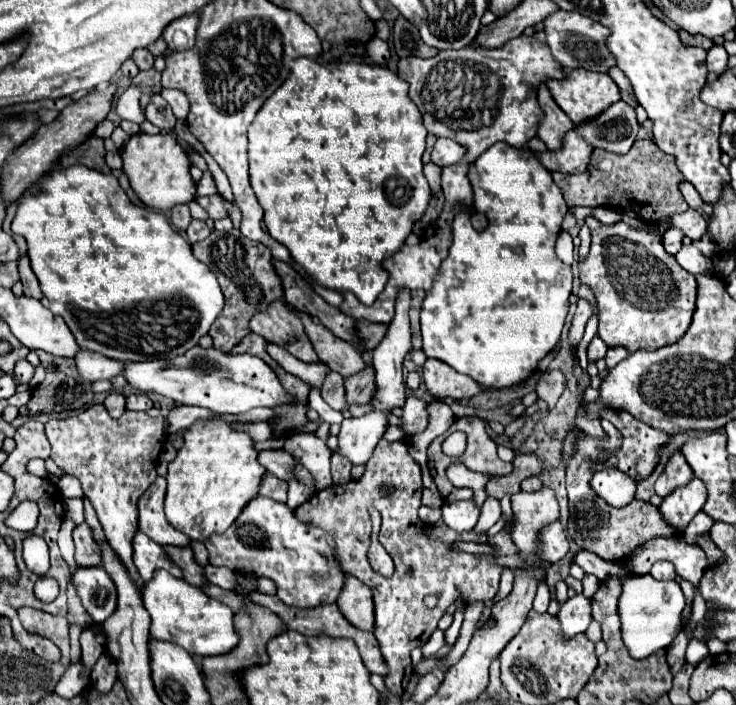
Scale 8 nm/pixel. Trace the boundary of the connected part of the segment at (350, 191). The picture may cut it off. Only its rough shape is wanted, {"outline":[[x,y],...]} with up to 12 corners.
{"outline":[[296,59],[248,127],[268,233],[372,305],[432,191],[390,69]]}

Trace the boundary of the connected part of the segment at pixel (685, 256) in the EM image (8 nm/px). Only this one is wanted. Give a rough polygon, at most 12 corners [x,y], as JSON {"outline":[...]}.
{"outline":[[694,245],[676,253],[678,261],[692,275],[710,273],[712,259]]}

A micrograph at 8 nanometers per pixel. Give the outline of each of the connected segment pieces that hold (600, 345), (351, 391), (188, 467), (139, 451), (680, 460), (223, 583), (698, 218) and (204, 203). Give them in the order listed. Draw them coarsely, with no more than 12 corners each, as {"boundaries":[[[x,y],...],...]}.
{"boundaries":[[[596,335],[588,345],[588,359],[604,357],[608,345]],[[362,351],[366,367],[344,379],[350,403],[368,403],[376,395],[372,351]],[[198,421],[168,465],[164,511],[224,533],[266,469],[246,433]],[[102,403],[46,423],[50,459],[80,479],[132,565],[136,503],[156,479],[164,417]],[[674,451],[656,481],[656,495],[666,497],[692,479],[692,469]],[[210,564],[204,573],[210,583],[233,591],[235,572]],[[694,209],[658,223],[656,231],[680,229],[690,239],[706,233],[704,215]],[[218,195],[196,197],[210,219],[228,215]]]}

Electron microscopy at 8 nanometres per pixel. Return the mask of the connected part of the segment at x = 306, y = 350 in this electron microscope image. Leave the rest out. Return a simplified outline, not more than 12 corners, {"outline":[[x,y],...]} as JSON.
{"outline":[[284,301],[256,313],[250,329],[300,361],[318,361],[300,317]]}

